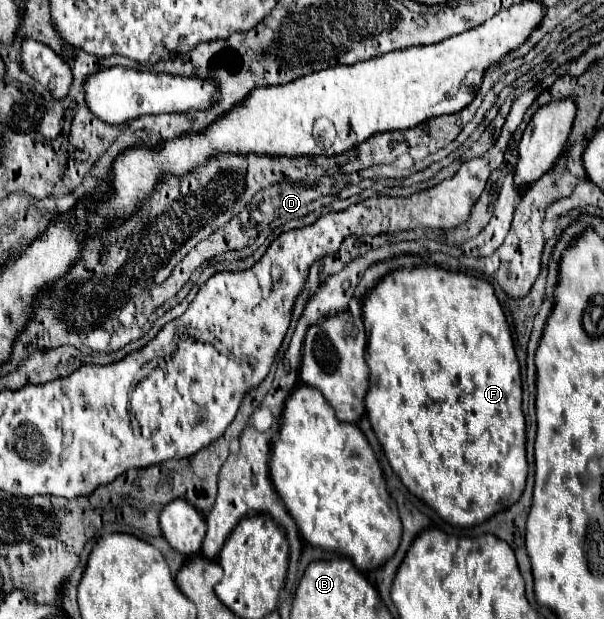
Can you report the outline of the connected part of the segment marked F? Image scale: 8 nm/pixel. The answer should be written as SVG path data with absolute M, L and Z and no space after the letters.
M421 265L411 269L397 269L387 273L363 299L363 323L367 331L367 351L365 361L369 367L369 391L365 395L365 409L371 421L371 427L383 445L383 451L389 459L389 465L403 481L403 485L421 501L425 501L433 511L437 511L447 523L457 527L471 527L483 523L491 515L499 513L495 509L507 509L519 501L525 479L527 479L527 461L525 461L525 419L521 411L521 373L515 355L515 345L511 331L505 319L505 313L495 297L495 291L489 281L469 277L465 273L455 273L437 265Z

